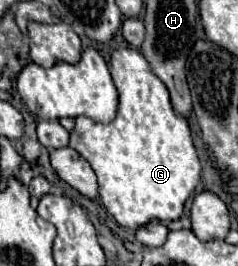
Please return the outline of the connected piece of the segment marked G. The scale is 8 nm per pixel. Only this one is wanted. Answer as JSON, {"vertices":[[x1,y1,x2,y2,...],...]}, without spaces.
{"vertices":[[119,47,111,53,109,71,119,91,117,117,103,125,77,117,69,147,75,149,99,179,103,207,125,229,139,229,157,219,163,223,181,217,185,201,201,177,201,163,193,145,189,123,175,113,165,83,151,71,141,51]]}

